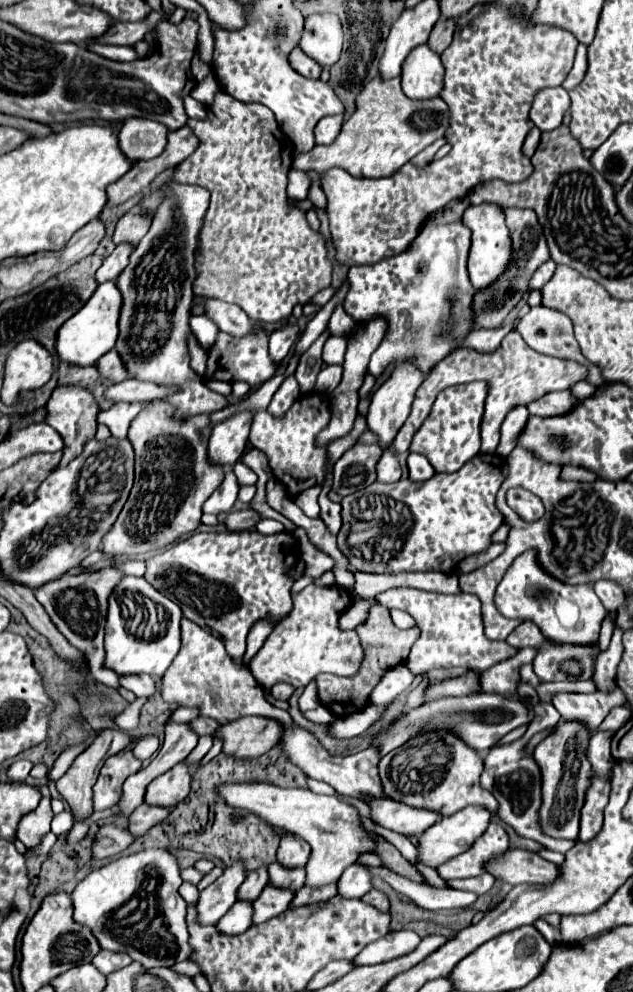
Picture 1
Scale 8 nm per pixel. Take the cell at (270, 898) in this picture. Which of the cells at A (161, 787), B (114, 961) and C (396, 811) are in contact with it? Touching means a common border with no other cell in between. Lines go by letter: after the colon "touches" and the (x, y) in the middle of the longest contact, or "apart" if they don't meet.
A: apart
B: apart
C: apart

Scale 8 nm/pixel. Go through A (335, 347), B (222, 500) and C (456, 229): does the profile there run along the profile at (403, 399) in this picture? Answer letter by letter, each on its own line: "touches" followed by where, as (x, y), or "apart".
A: apart
B: apart
C: touches (412, 365)

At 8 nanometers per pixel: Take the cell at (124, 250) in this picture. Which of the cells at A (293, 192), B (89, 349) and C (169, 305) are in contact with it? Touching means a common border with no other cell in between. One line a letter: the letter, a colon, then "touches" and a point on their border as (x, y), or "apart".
A: apart
B: touches (106, 280)
C: touches (126, 265)

